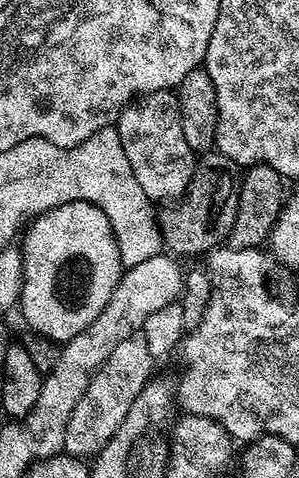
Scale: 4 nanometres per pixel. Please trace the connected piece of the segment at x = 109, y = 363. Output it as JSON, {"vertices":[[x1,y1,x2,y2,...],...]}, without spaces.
{"vertices":[[142,333,125,337,125,341,121,341,121,345,117,345,117,349,113,349,113,353,109,353,109,357,99,367,99,372,89,381,81,401,77,401,77,409,73,409,73,417,69,417,69,425,65,429,65,441,63,442,64,452,81,460,99,454,100,449,114,437,119,426,125,421,125,417,129,413,133,401,137,401,141,389,145,389,147,382,153,378,151,363,153,363,153,357,149,353,149,345,145,345,145,337]]}

